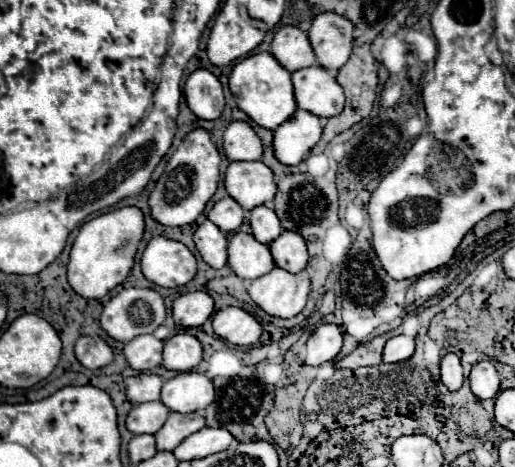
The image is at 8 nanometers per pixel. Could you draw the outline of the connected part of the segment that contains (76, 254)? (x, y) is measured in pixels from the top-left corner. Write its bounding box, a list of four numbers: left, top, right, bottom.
[68,207,144,299]

